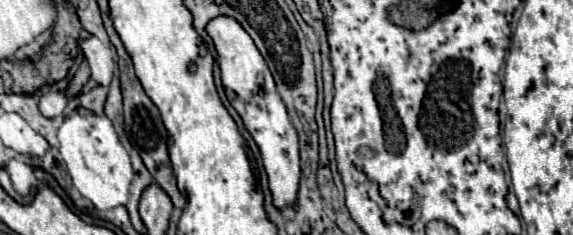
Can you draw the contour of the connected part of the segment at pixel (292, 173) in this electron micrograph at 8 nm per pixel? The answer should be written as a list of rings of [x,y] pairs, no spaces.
[[[231,17],[213,19],[207,25],[207,33],[211,35],[215,49],[217,49],[217,61],[221,69],[225,95],[229,103],[235,107],[235,111],[239,113],[239,117],[243,119],[245,129],[251,133],[251,137],[255,139],[259,147],[275,209],[285,211],[287,207],[295,207],[297,191],[299,191],[299,177],[301,177],[299,139],[297,139],[295,127],[291,125],[287,109],[275,89],[275,81],[271,77],[271,71],[265,59],[261,57],[249,33]]]

